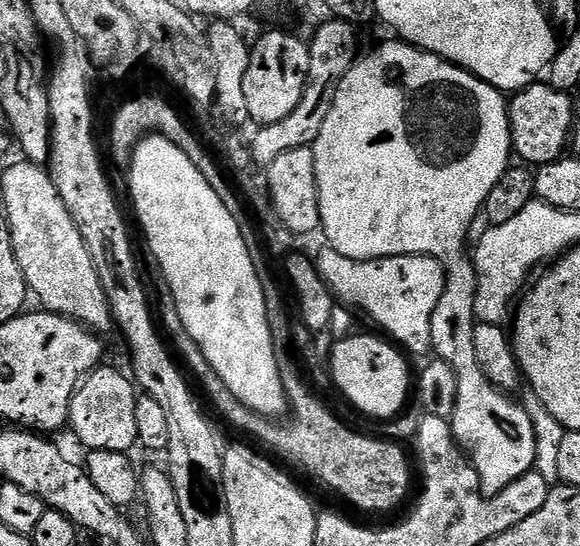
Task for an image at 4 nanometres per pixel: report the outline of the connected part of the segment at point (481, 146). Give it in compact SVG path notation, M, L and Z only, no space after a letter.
M391 40L384 42L377 50L372 50L368 55L365 53L352 65L350 72L340 82L336 89L336 99L330 108L330 116L326 116L326 124L322 124L322 132L318 132L318 140L311 147L314 156L314 168L316 169L316 188L320 204L320 225L322 233L328 237L327 245L337 250L342 256L354 260L374 260L375 258L389 258L399 254L425 254L431 258L437 258L444 266L444 291L442 300L438 300L438 308L434 308L432 317L432 349L431 353L437 359L446 364L456 377L458 384L458 396L454 404L454 412L451 416L452 437L456 445L464 451L472 467L476 469L476 475L480 481L480 490L484 497L493 498L514 480L518 480L536 463L536 426L532 418L515 402L515 397L509 396L492 383L478 368L478 356L474 356L474 328L478 324L474 312L474 296L478 292L478 276L476 268L472 265L469 251L464 251L468 246L468 233L472 230L472 221L483 211L486 196L498 184L498 180L510 168L510 161L514 151L512 149L512 129L508 123L508 102L503 98L501 91L495 86L486 84L481 78L475 78L469 70L455 66L447 62L439 53L430 50L419 50L415 44L409 44L403 40Z

